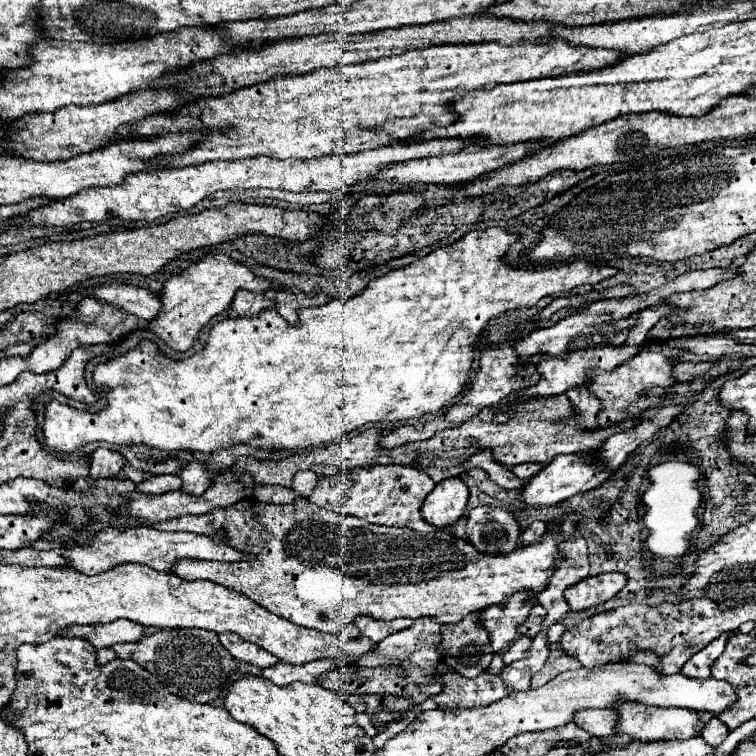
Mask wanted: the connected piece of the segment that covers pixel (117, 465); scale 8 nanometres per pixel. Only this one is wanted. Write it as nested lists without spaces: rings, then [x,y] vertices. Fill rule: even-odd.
[[[97,449],[91,455],[89,463],[89,477],[80,478],[73,483],[72,488],[75,491],[84,491],[88,489],[89,483],[95,483],[97,479],[105,477],[115,477],[123,467],[123,457],[111,449]]]

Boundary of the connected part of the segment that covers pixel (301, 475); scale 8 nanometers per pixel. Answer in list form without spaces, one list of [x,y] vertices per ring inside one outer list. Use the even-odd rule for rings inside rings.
[[[299,471],[293,479],[291,489],[297,491],[301,497],[309,497],[309,491],[313,491],[321,479],[323,477],[317,477],[317,473],[313,473],[313,471]]]

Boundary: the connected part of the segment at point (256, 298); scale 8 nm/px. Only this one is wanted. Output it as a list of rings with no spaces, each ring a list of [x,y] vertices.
[[[247,289],[237,291],[233,305],[231,305],[235,315],[239,315],[239,317],[253,317],[267,307],[273,307],[271,299],[267,299],[263,293],[251,293]]]

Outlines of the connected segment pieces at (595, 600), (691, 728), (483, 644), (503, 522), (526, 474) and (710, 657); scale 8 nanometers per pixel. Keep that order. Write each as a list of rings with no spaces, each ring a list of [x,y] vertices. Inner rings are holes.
[[[601,573],[587,577],[565,589],[565,601],[571,611],[585,611],[613,599],[625,587],[625,583],[627,577],[623,573]]]
[[[623,703],[617,707],[619,727],[617,731],[629,735],[637,741],[685,741],[693,735],[699,735],[703,725],[699,721],[697,711],[689,709],[673,709],[673,707],[649,707],[641,703]]]
[[[473,613],[461,623],[445,625],[441,631],[441,657],[453,671],[469,679],[483,673],[493,657],[489,637],[477,621],[477,613]]]
[[[477,505],[475,509],[469,511],[467,515],[467,539],[485,553],[509,553],[515,549],[515,545],[519,543],[519,535],[521,535],[521,527],[517,531],[517,521],[515,517],[503,509],[503,507],[491,507],[491,505]]]
[[[526,463],[516,465],[511,470],[519,479],[531,479],[531,477],[539,473],[543,467],[544,465],[539,463]]]
[[[729,631],[725,635],[719,635],[713,643],[709,643],[707,647],[703,647],[697,655],[693,655],[685,665],[683,665],[683,675],[689,675],[689,677],[697,677],[697,679],[703,679],[703,677],[709,677],[709,667],[711,663],[717,659],[717,655],[721,655],[721,651],[725,649],[725,643],[731,635],[735,635],[737,631]]]

